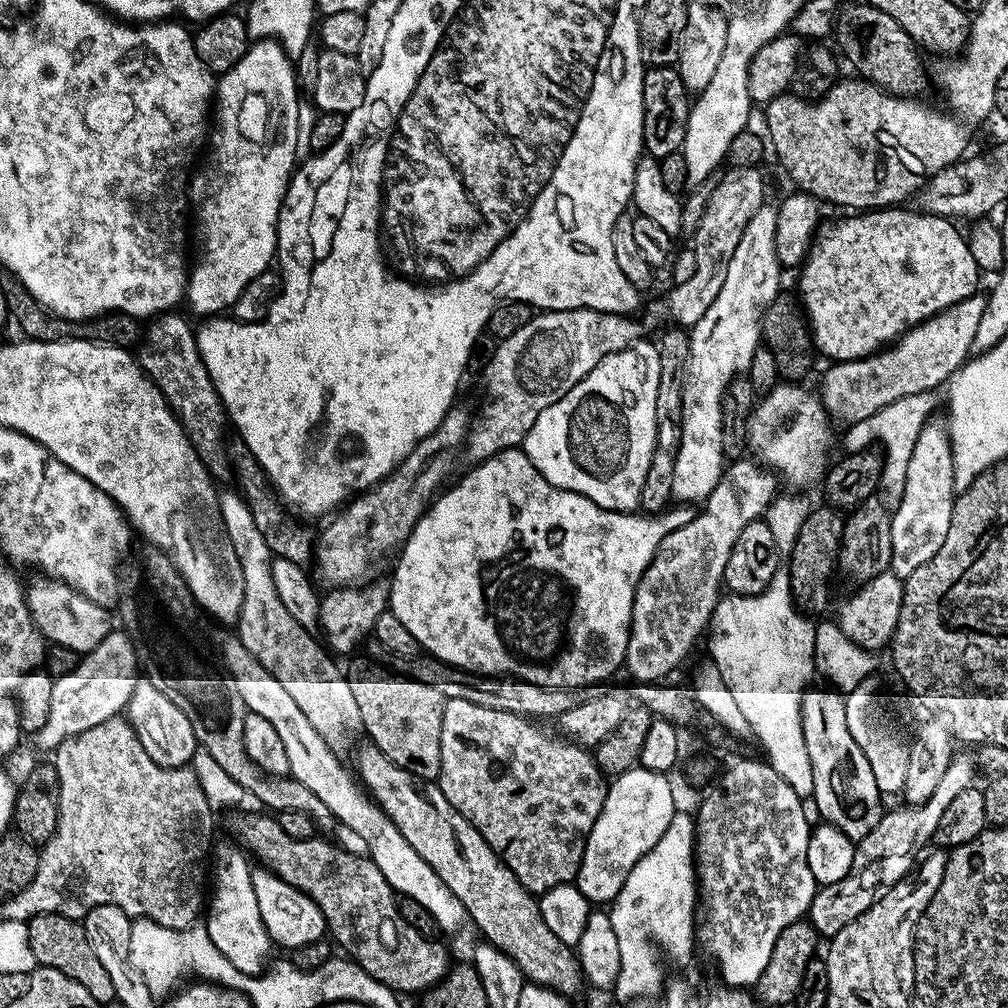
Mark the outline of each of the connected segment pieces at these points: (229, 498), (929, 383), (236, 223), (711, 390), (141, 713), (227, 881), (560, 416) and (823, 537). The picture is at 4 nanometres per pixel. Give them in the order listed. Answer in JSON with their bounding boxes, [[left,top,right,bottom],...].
[[219,491,361,753],[818,295,987,426],[186,40,302,318],[672,202,782,501],[126,678,198,768],[204,840,274,975],[522,342,659,512],[786,506,845,618]]

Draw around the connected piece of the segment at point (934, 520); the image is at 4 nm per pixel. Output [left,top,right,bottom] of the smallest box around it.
[890,417,956,580]

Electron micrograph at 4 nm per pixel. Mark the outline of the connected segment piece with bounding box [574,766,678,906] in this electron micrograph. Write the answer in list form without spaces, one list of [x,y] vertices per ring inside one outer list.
[[[637,766],[626,770],[609,783],[602,814],[598,814],[598,822],[594,822],[594,826],[586,838],[582,862],[574,881],[576,888],[582,890],[582,894],[593,905],[604,906],[615,900],[617,894],[622,890],[630,870],[634,870],[634,866],[652,849],[658,842],[658,838],[662,838],[662,834],[666,834],[666,826],[670,826],[670,822],[678,811],[676,796],[672,793],[672,784],[668,779],[669,777],[665,773],[651,772]]]

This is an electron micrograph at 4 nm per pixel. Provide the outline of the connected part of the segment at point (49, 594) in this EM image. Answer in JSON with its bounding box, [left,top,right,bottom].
[25,576,114,654]

